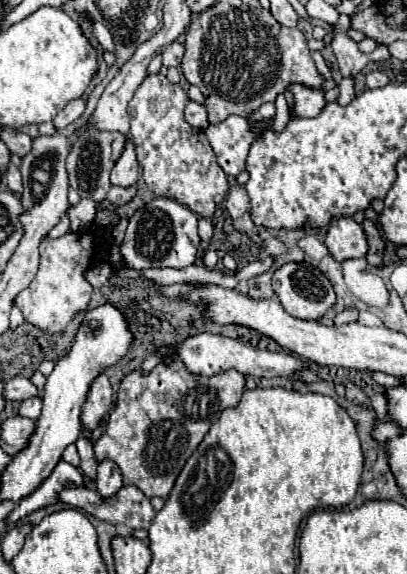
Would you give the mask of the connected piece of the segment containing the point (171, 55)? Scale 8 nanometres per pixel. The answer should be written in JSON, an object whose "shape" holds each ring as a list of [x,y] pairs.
{"shape":[[[174,41],[162,51],[162,57],[164,57],[164,67],[178,67],[184,57],[184,47],[178,41]]]}

